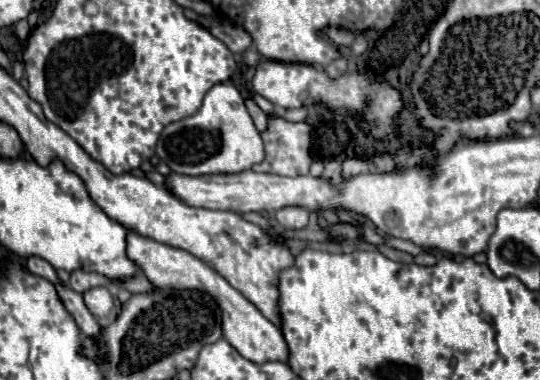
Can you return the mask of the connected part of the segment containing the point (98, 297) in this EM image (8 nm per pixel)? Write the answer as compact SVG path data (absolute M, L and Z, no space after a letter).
M90 288L88 292L84 292L84 304L88 304L88 310L92 312L92 316L96 316L98 320L106 320L112 308L112 296L108 292L108 288Z

